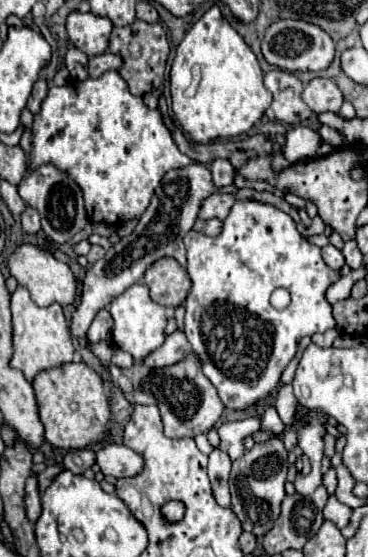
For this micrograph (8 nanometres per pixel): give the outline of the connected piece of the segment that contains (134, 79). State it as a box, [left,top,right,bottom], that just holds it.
[109,19,169,95]

